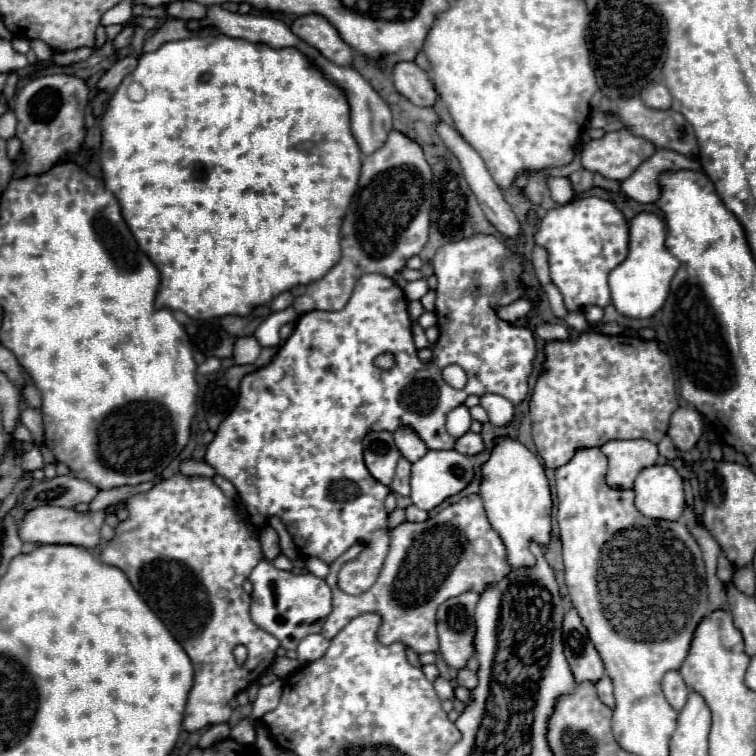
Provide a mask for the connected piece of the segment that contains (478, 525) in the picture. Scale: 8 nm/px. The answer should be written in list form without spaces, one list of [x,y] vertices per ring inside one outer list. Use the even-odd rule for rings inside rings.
[[[468,495],[464,499],[460,499],[458,503],[446,507],[444,511],[440,511],[438,515],[426,519],[424,523],[402,523],[398,525],[392,533],[390,533],[390,551],[384,559],[382,571],[376,579],[376,583],[362,595],[348,595],[342,593],[336,585],[336,571],[338,571],[338,563],[348,561],[352,555],[352,549],[346,551],[342,557],[338,557],[332,565],[330,565],[330,573],[326,577],[326,581],[330,583],[332,589],[332,613],[328,615],[328,621],[322,627],[322,635],[326,635],[328,639],[332,639],[340,629],[344,629],[344,625],[348,625],[354,617],[362,615],[362,613],[376,613],[382,617],[382,631],[388,629],[388,643],[404,643],[408,649],[412,649],[414,653],[428,653],[428,651],[438,651],[438,635],[436,635],[436,609],[450,597],[462,595],[466,591],[474,591],[474,593],[484,593],[484,589],[488,585],[498,585],[508,573],[510,567],[506,563],[506,549],[504,543],[500,539],[500,535],[490,527],[486,513],[484,513],[484,505],[480,495]]]

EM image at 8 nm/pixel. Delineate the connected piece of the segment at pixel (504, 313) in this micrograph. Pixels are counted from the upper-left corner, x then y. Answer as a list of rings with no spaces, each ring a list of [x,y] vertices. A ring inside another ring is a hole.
[[[518,299],[518,301],[514,301],[512,305],[498,309],[498,315],[500,315],[502,319],[510,321],[510,323],[514,323],[514,321],[518,321],[518,319],[530,321],[530,311],[532,311],[532,307],[534,307],[532,299]]]

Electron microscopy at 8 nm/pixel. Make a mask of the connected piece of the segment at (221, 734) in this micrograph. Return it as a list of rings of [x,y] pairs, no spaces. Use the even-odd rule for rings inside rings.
[[[226,723],[210,725],[210,727],[202,733],[202,737],[200,737],[200,741],[198,741],[198,747],[200,747],[200,749],[208,749],[208,747],[212,747],[212,745],[228,739],[228,735],[230,735],[230,727],[228,727]]]

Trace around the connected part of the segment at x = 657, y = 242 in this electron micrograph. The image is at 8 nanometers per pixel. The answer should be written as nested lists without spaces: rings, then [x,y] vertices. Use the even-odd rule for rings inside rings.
[[[640,213],[630,221],[630,251],[624,263],[610,271],[610,291],[612,305],[616,311],[630,319],[648,319],[662,309],[668,293],[670,281],[678,271],[680,263],[664,247],[666,229],[660,217],[654,213]]]

